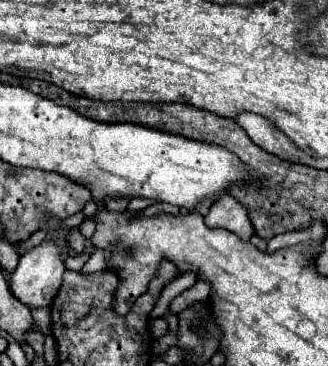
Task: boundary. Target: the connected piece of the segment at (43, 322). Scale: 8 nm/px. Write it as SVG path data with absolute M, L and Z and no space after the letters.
M32 308L32 316L34 316L34 322L40 328L40 332L48 336L50 334L50 312L48 312L48 308Z

